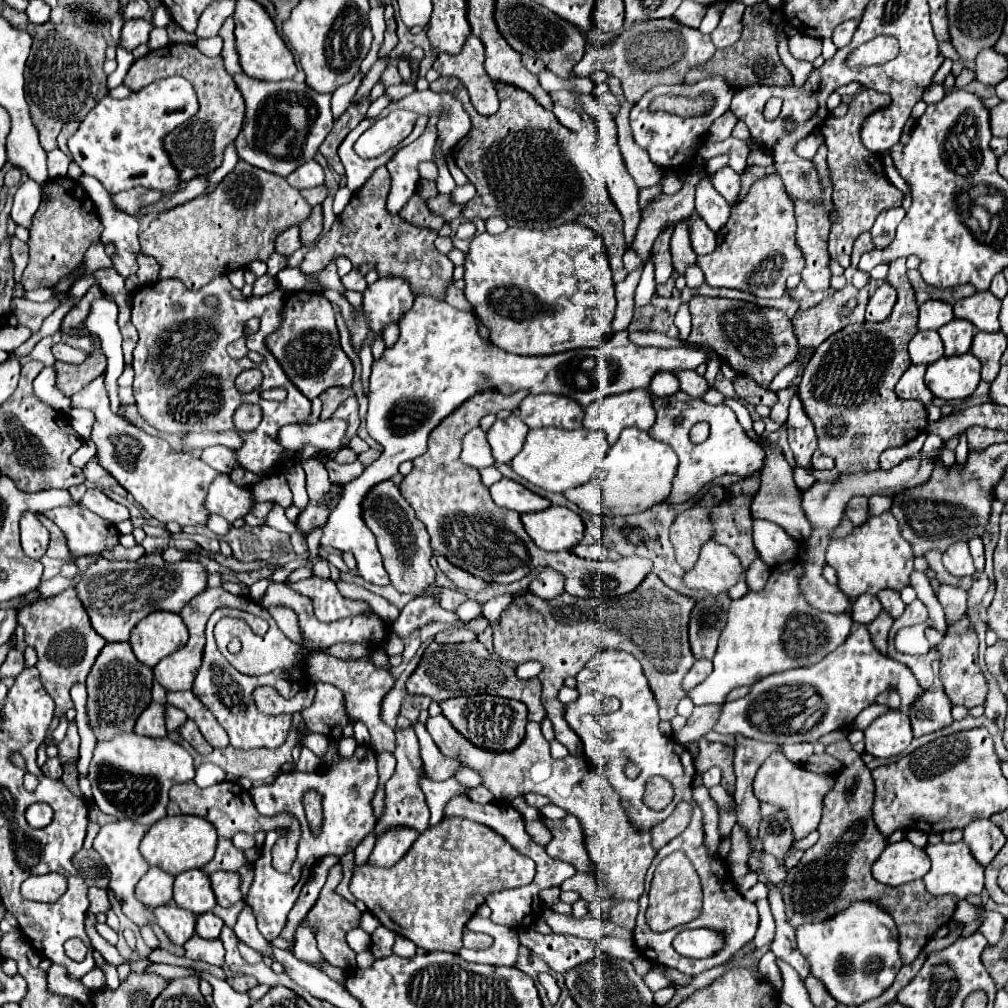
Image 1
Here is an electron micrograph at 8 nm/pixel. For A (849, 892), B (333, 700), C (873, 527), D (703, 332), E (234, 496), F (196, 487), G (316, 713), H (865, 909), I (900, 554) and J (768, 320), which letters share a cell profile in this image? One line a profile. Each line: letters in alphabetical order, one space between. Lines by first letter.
A
B G
C I
D J
E
F
H

